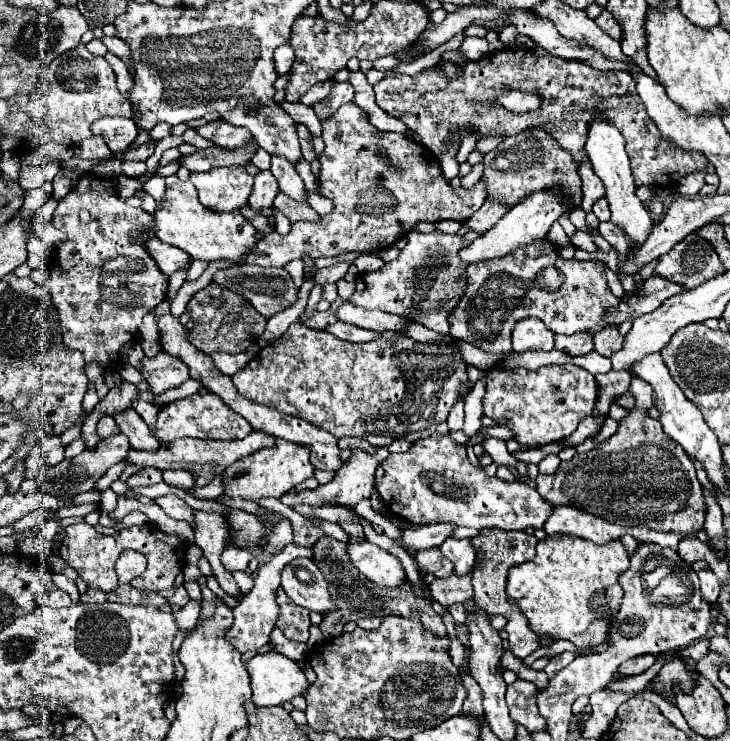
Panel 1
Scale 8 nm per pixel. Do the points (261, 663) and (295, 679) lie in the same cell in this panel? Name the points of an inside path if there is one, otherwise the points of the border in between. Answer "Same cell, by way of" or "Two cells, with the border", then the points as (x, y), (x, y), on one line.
Same cell, by way of (278, 678)

